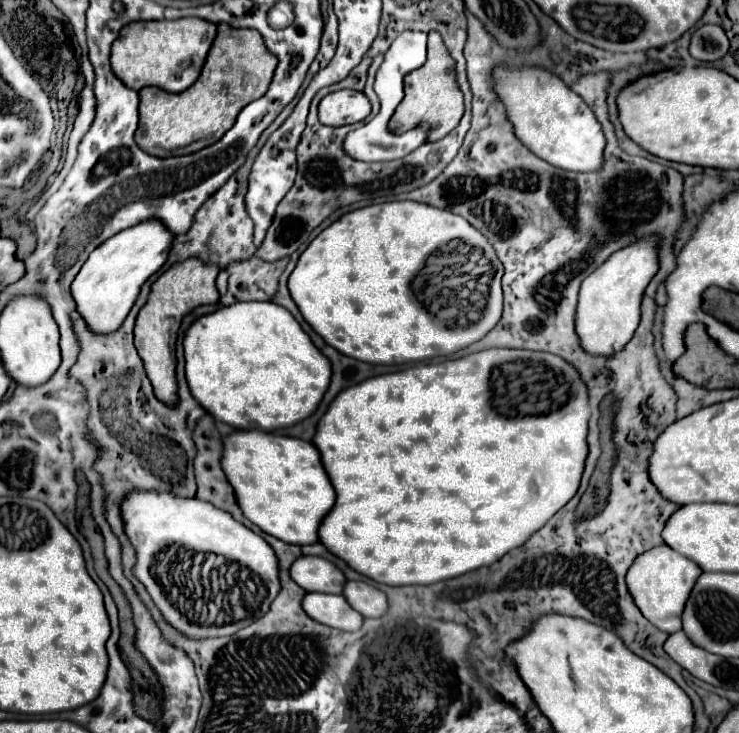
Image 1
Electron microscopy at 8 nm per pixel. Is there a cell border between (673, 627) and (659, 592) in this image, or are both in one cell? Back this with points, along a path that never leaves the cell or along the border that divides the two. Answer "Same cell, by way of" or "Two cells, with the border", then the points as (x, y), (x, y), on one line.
Same cell, by way of (655, 619)

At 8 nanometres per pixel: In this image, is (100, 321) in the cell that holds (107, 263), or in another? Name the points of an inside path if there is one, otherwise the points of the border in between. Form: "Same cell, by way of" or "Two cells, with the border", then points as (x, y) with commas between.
Same cell, by way of (103, 316)

